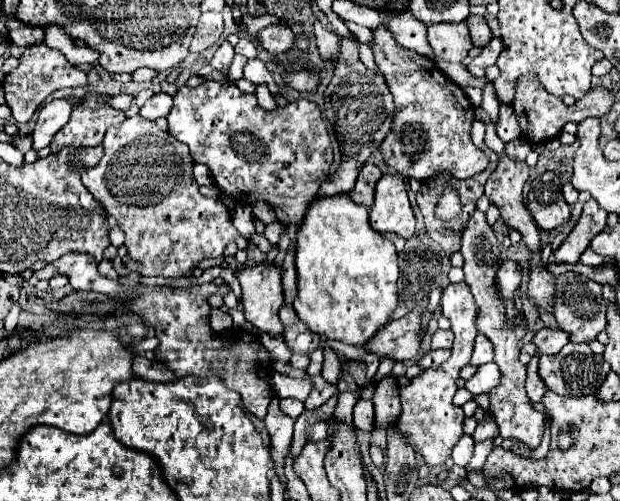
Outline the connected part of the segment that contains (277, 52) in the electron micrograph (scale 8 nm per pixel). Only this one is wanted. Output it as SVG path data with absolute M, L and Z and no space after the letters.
M277 24L277 26L263 28L263 30L259 32L257 42L259 42L259 46L261 46L263 50L271 52L273 56L281 56L281 54L287 54L289 50L293 50L295 34L291 32L289 26Z

